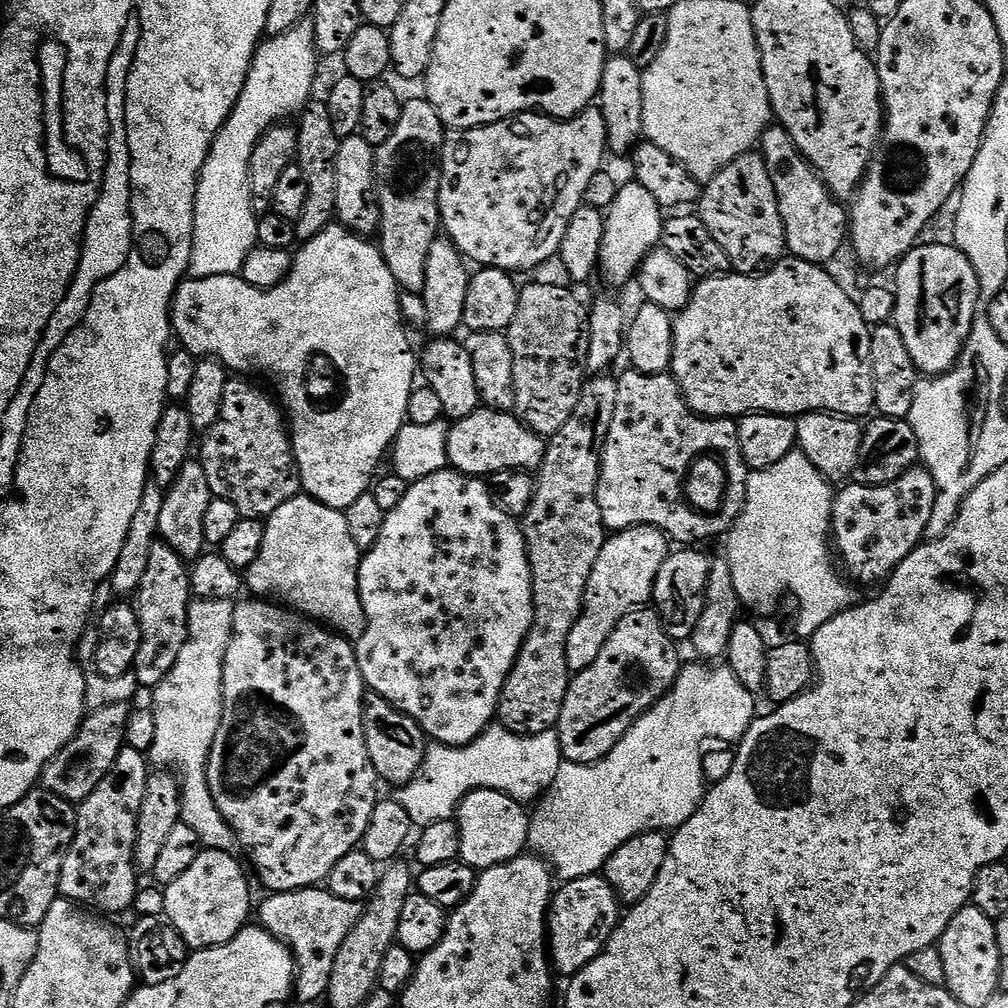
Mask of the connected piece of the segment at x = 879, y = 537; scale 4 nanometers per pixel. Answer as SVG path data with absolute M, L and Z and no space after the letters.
M917 466L906 474L902 474L902 478L898 478L886 486L866 486L865 484L848 482L841 488L844 489L841 492L839 489L832 501L832 530L830 536L834 541L835 555L838 557L839 563L840 560L844 563L845 569L843 568L843 571L857 585L859 585L858 583L877 583L876 585L879 585L881 582L887 581L895 568L925 539L930 514L934 510L936 483L927 467Z

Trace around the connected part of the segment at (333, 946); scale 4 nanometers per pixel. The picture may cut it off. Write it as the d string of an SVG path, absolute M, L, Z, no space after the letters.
M324 886L293 892L274 892L265 897L258 904L258 924L271 936L277 936L292 951L296 963L295 999L300 999L304 1004L312 1004L315 1000L323 1001L328 994L334 958L342 942L346 942L346 934L354 930L354 922L362 918L364 904L346 902L346 898L334 898L334 894L330 894Z

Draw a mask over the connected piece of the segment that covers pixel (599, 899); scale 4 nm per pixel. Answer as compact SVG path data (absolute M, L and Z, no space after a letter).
M597 874L563 881L555 889L547 917L546 943L550 963L559 975L561 972L564 978L571 978L577 976L590 962L594 962L594 958L598 958L608 945L608 939L622 919L622 905L610 882L606 882L603 875Z

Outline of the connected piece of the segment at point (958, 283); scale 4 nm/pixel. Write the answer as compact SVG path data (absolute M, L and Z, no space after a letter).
M924 244L911 248L896 272L894 323L914 358L914 366L925 377L951 372L962 354L980 304L980 279L959 248L948 244Z

